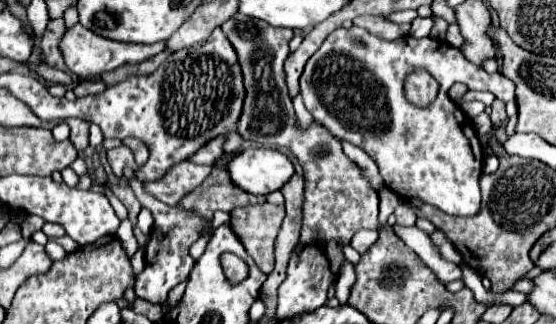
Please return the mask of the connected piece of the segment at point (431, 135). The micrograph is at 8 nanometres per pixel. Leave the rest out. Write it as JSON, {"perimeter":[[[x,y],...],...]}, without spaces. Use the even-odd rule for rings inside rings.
{"perimeter":[[[356,25],[350,29],[340,27],[332,31],[328,39],[322,43],[322,47],[308,59],[304,73],[300,77],[304,105],[312,113],[312,117],[318,123],[326,125],[338,139],[364,149],[378,165],[384,185],[388,189],[392,189],[396,195],[400,195],[406,201],[418,197],[422,203],[434,205],[446,213],[470,217],[478,211],[478,205],[480,205],[478,179],[483,173],[484,153],[468,117],[448,97],[448,89],[454,83],[464,83],[473,91],[491,92],[505,103],[514,99],[514,83],[510,79],[506,79],[502,73],[490,75],[482,67],[472,65],[470,61],[466,61],[460,49],[450,47],[444,41],[436,41],[430,37],[414,39],[410,35],[404,39],[386,41]],[[356,37],[362,37],[362,43],[358,43]],[[416,67],[424,67],[440,83],[438,97],[430,107],[416,107],[408,103],[404,97],[404,89],[402,89],[404,77]]]}

